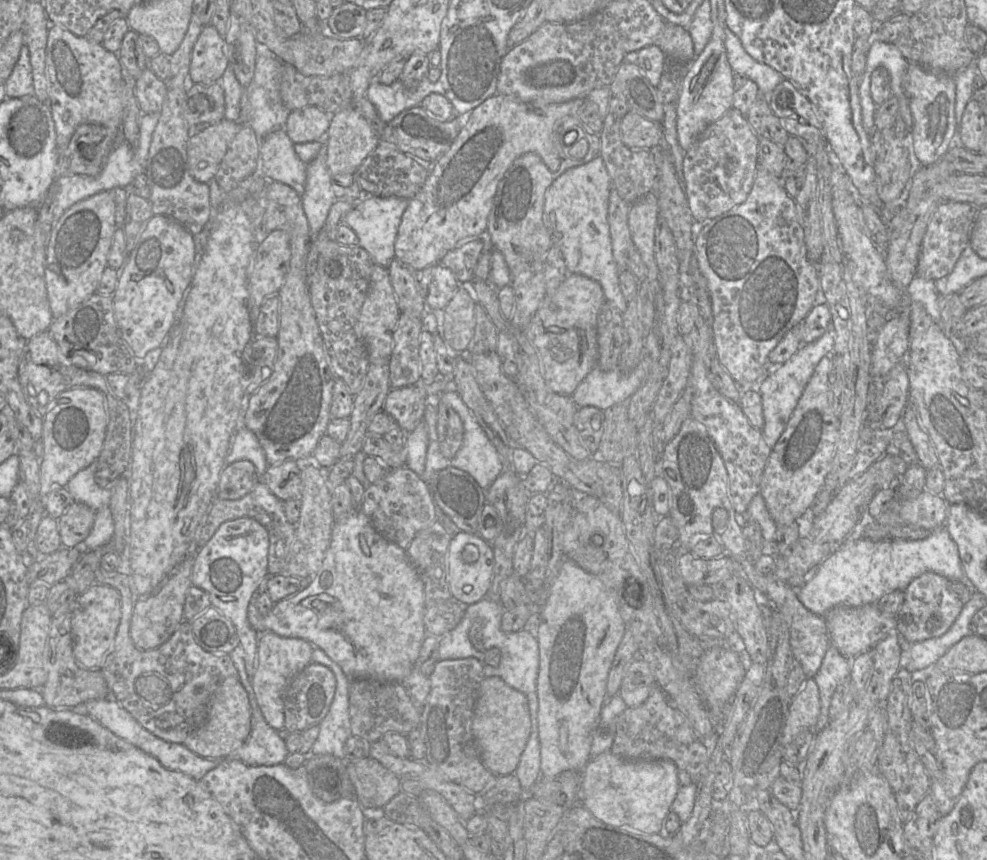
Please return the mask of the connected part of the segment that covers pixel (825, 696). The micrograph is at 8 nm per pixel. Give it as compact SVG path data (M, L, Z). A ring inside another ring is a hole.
M832 644L829 645L821 666L812 678L819 690L820 714L813 728L814 733L820 732L829 721L829 707L836 688L851 672L851 660L844 657Z

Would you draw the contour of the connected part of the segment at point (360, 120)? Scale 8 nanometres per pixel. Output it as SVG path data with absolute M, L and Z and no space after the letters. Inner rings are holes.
M354 108L330 115L330 127L325 136L330 175L354 174L376 149L380 136Z

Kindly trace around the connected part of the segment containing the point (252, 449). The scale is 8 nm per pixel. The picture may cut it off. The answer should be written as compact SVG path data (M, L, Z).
M246 426L235 432L232 447L226 457L225 467L239 460L251 461L256 468L258 477L261 477L269 466L257 436Z

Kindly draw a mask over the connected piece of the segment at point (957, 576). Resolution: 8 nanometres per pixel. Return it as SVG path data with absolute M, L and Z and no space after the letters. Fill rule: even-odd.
M946 525L934 529L931 535L923 540L880 540L849 539L840 549L823 560L805 583L796 590L797 597L802 605L818 616L824 617L828 611L836 606L860 607L867 604L876 604L885 594L896 590L905 590L908 585L925 572L934 572L949 580L961 581L966 576L956 543L951 538Z

